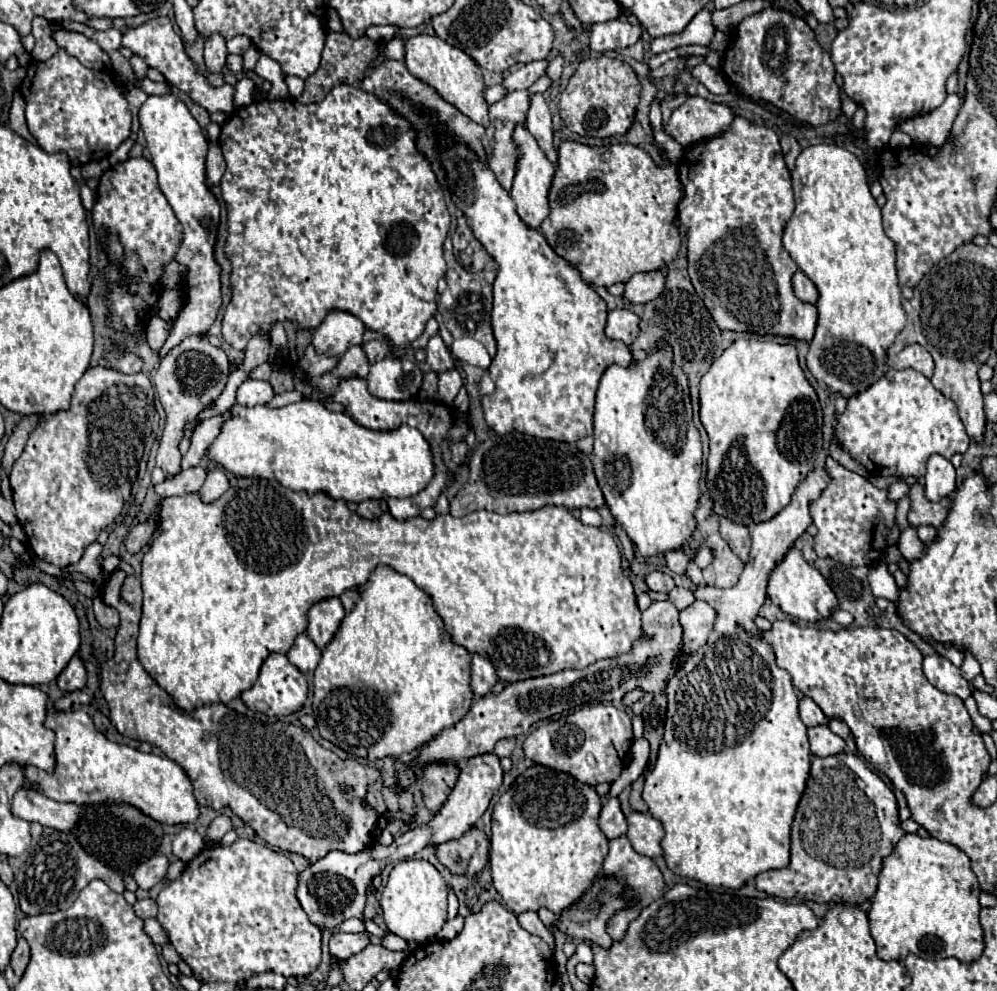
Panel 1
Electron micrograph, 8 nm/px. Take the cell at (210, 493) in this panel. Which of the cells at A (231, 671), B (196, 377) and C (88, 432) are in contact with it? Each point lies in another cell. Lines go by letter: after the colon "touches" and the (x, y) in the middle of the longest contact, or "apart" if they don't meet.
A: touches (214, 500)
B: apart
C: apart

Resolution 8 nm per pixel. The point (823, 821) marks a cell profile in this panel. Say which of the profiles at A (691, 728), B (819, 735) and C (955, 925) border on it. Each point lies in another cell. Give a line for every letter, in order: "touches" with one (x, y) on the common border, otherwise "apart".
A: touches (791, 825)
B: touches (829, 755)
C: touches (882, 864)

